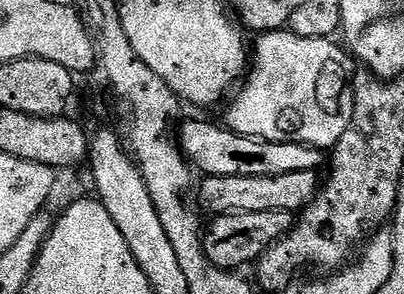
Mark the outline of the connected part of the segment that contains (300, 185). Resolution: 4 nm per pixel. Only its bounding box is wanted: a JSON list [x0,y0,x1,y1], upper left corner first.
[196,171,319,214]

